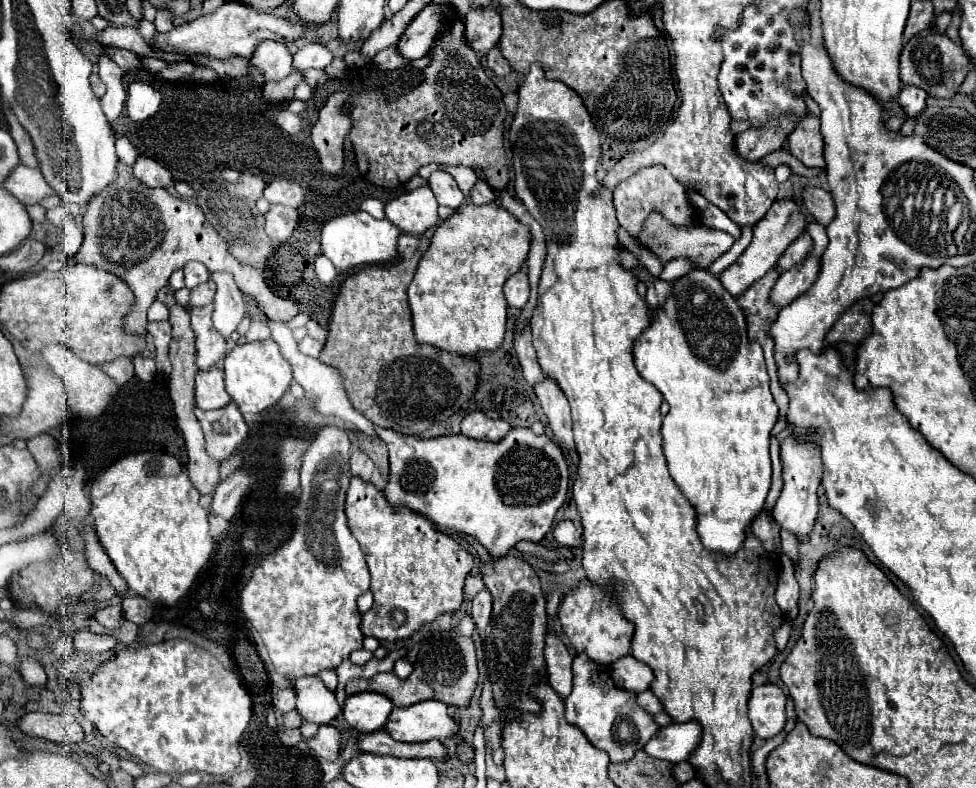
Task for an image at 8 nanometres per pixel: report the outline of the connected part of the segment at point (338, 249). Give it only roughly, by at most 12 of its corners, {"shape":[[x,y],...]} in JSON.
{"shape":[[366,212],[322,228],[336,270],[390,264],[400,230]]}

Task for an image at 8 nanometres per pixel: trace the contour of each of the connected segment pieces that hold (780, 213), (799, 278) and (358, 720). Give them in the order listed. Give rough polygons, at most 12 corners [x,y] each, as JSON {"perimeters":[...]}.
{"perimeters":[[[794,198],[776,200],[744,254],[722,272],[740,296],[804,232]],[[808,224],[814,246],[802,264],[786,270],[770,302],[780,308],[806,292],[828,246],[826,228]],[[378,692],[346,698],[342,716],[354,730],[382,730],[394,704]]]}

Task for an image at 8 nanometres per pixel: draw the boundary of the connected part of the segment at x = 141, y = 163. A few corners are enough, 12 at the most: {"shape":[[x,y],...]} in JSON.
{"shape":[[138,156],[134,176],[146,186],[168,188],[174,178],[162,164]]}

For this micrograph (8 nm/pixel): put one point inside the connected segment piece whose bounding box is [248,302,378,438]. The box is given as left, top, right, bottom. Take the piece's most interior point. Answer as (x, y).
(315, 377)

